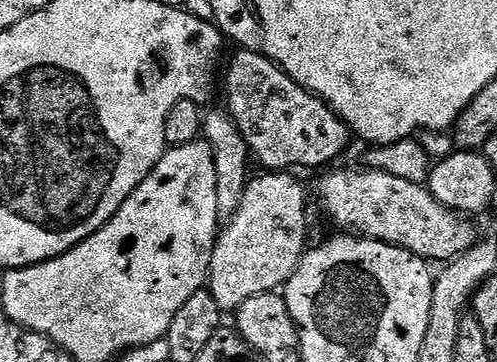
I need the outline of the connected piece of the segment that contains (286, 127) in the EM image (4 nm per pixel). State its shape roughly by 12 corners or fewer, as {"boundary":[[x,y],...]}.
{"boundary":[[244,49],[227,110],[269,173],[321,167],[349,126],[283,68]]}

